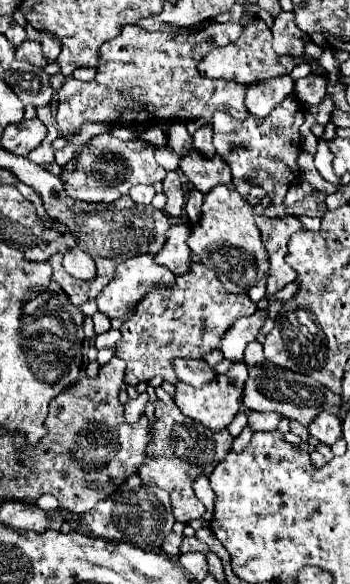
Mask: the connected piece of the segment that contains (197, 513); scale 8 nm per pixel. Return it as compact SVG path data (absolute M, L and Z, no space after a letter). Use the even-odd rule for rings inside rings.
M156 389L158 403L156 403L156 425L150 433L150 443L146 447L146 463L140 467L138 475L146 483L156 483L160 489L166 489L170 493L172 501L172 513L176 521L180 523L190 523L192 519L200 519L206 513L206 507L202 501L196 497L192 483L200 475L208 475L230 451L232 447L232 437L226 429L222 431L210 431L204 429L198 421L192 421L184 413L180 413L178 405L174 399L162 389Z

